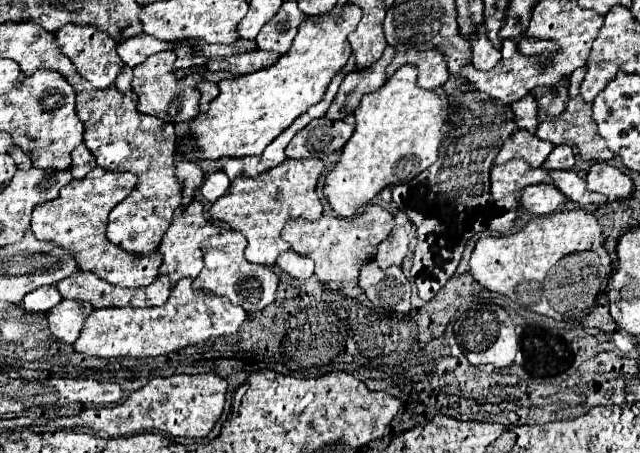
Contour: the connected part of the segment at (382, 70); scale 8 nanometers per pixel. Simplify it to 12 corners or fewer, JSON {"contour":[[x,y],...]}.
{"contour":[[394,49],[344,77],[326,119],[352,115],[364,95],[386,83]]}

